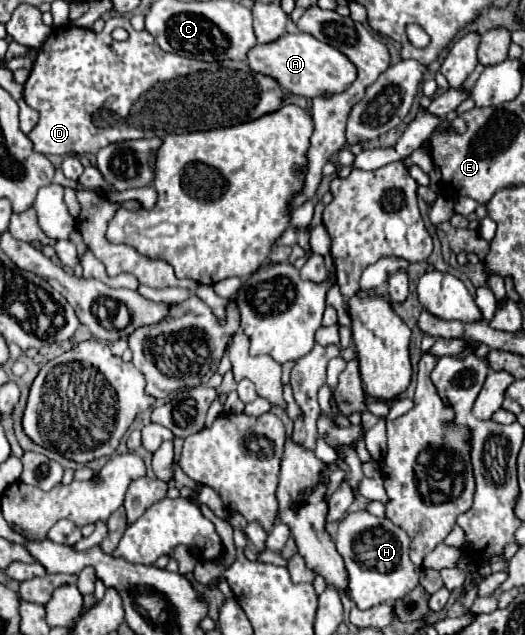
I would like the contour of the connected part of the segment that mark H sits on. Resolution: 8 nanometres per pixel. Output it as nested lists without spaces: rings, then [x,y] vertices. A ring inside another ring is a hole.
[[[366,510],[346,514],[338,524],[336,550],[342,554],[348,570],[348,594],[360,610],[392,604],[418,586],[420,568],[408,558],[410,536],[388,518],[378,518]]]

